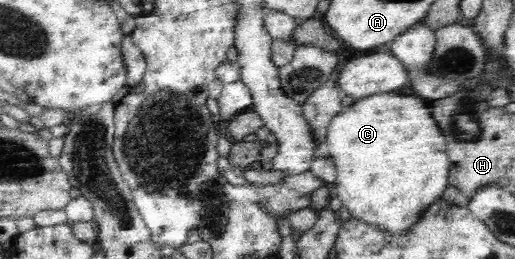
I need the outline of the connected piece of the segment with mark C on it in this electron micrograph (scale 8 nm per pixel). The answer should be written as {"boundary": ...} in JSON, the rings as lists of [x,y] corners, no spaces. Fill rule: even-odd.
{"boundary":[[[382,93],[354,101],[330,121],[326,143],[337,170],[335,195],[355,221],[365,222],[395,237],[410,234],[418,221],[450,186],[450,159],[443,132],[431,117],[431,109],[417,97]]]}

